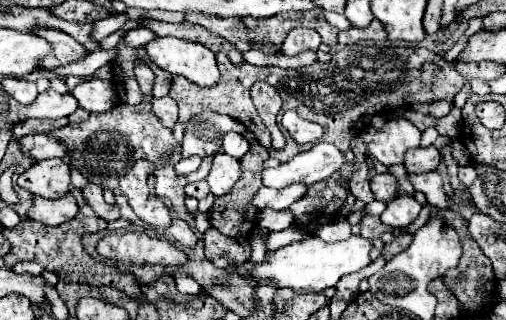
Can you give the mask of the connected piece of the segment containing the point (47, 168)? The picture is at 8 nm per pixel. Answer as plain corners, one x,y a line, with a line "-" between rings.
46,159
34,163
28,171
24,171
18,181
22,189
32,195
58,199
68,193
70,185
70,167
64,159

